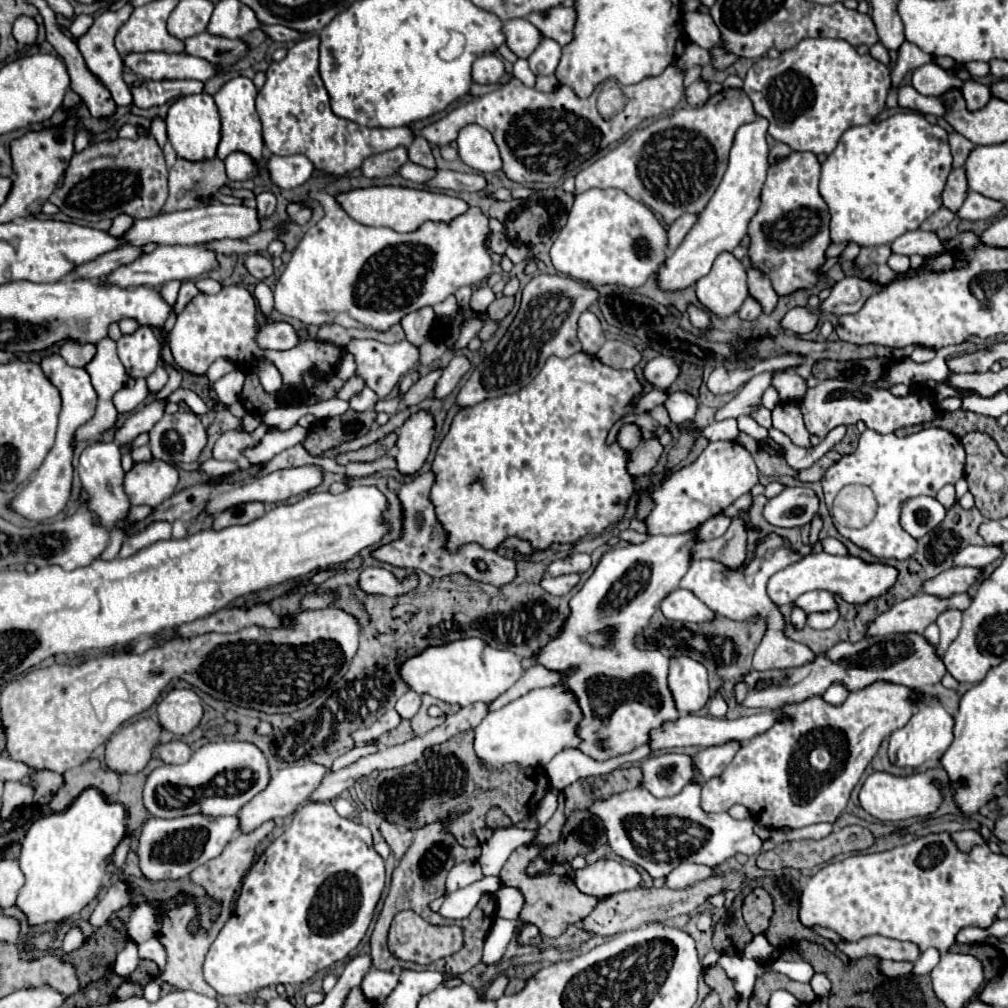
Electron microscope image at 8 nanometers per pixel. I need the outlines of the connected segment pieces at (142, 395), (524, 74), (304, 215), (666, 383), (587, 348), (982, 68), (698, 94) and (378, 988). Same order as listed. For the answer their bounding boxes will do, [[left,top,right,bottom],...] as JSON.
[[114,381,148,413],[512,59,536,87],[288,203,310,225],[642,357,680,389],[578,311,606,355],[962,63,990,77],[686,79,708,105],[360,969,398,1003]]

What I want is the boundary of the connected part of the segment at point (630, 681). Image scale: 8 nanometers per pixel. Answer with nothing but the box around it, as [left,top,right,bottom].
[522,529,696,761]

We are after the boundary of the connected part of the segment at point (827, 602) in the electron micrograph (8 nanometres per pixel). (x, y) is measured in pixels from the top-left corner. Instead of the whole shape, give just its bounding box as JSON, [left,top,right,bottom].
[794,591,838,613]

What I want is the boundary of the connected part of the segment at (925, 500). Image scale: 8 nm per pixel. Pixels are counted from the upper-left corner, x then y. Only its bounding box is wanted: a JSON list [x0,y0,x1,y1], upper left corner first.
[902,497,946,539]

